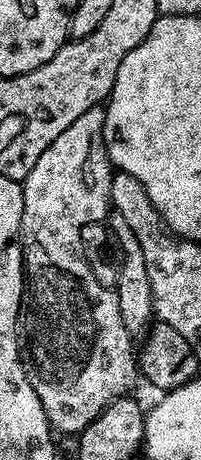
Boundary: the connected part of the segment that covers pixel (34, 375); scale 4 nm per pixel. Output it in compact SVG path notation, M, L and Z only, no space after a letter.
M96 107L85 111L85 115L80 115L74 123L69 123L69 127L65 127L65 131L61 131L61 135L57 135L57 139L53 139L53 143L49 143L49 147L45 147L45 151L41 151L41 159L37 159L37 163L33 163L33 171L29 171L29 175L21 183L23 187L21 244L23 247L23 268L25 270L23 302L19 304L19 327L17 330L21 338L21 360L24 369L27 370L27 378L33 387L33 391L37 391L37 399L41 399L41 407L45 407L45 415L52 430L59 432L60 429L61 432L72 433L72 435L82 433L83 428L89 423L93 423L93 419L97 419L97 415L101 415L101 411L109 402L114 401L116 397L124 396L130 390L127 388L134 383L135 377L137 381L137 353L133 345L131 349L133 335L127 330L121 319L121 307L117 303L115 290L97 283L97 279L87 262L87 256L83 253L84 227L102 222L111 209L113 166L103 142L103 124L106 114L106 108Z

